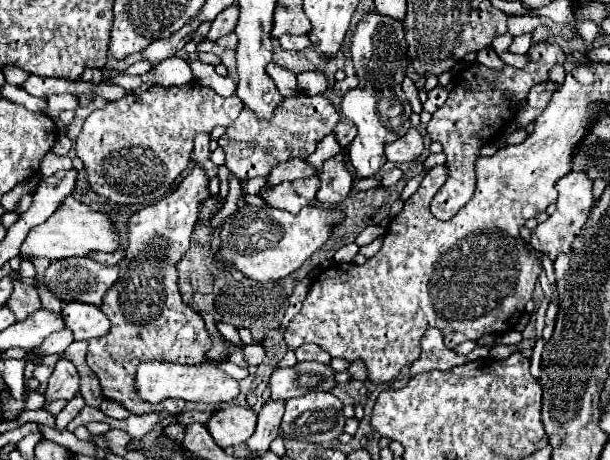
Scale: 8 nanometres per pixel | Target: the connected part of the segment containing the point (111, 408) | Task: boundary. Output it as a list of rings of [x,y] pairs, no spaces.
[[[103,400],[103,404],[99,406],[101,412],[109,418],[115,418],[115,420],[123,420],[123,418],[129,418],[129,412],[127,408],[123,408],[119,402],[111,402],[111,400]]]

